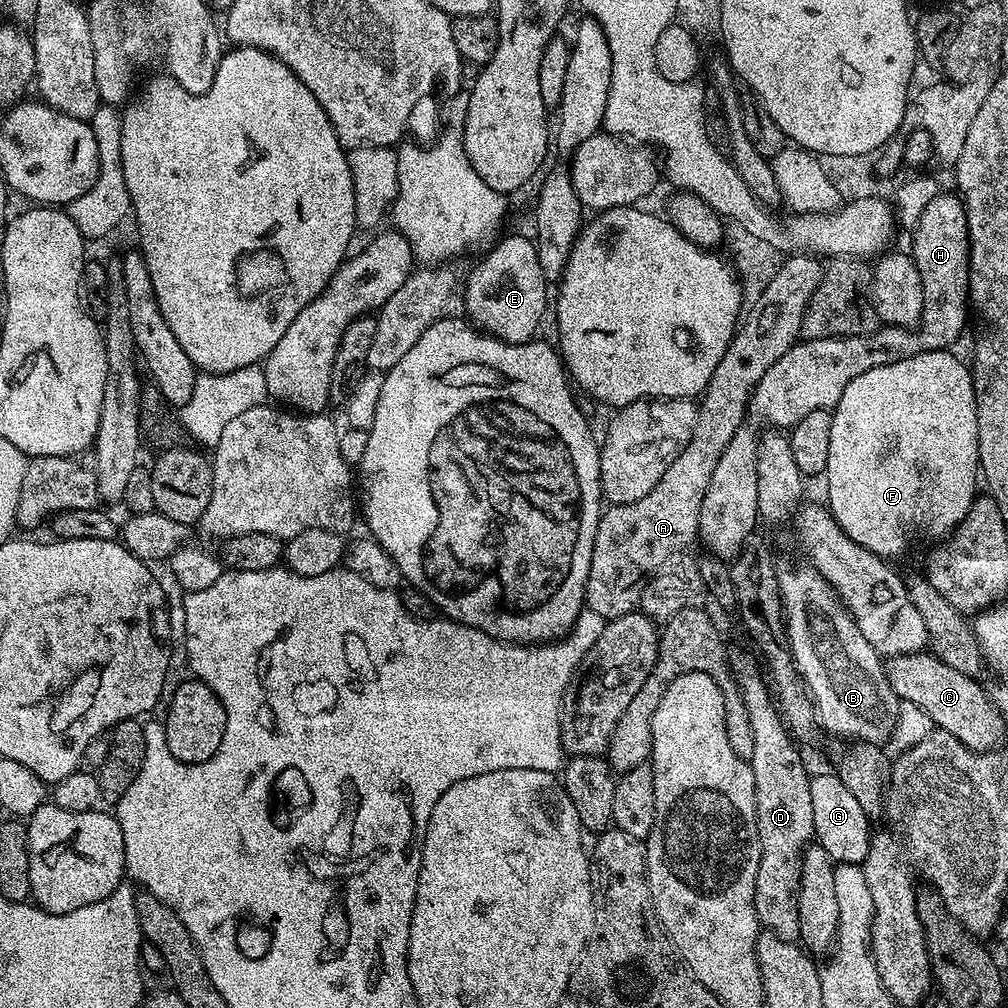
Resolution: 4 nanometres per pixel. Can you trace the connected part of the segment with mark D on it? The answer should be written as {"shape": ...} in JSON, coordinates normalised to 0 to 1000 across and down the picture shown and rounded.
{"shape":[[[727,646],[724,651],[724,662],[734,683],[736,696],[740,696],[740,706],[744,708],[744,722],[748,724],[748,748],[744,757],[750,776],[750,814],[754,832],[754,862],[748,889],[750,906],[754,912],[755,922],[766,925],[777,933],[790,935],[794,933],[794,868],[797,863],[798,843],[807,836],[810,828],[808,796],[804,796],[804,767],[796,756],[791,735],[779,717],[778,711],[774,709],[771,695],[764,686],[763,676],[756,663],[754,668],[749,653],[742,647]]]}

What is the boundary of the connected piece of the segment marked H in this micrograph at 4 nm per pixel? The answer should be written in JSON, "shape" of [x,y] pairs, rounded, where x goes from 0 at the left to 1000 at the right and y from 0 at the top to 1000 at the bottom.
{"shape":[[[934,189],[915,208],[915,216],[911,216],[909,225],[904,227],[905,246],[903,253],[911,264],[911,272],[915,276],[915,315],[911,322],[913,330],[908,333],[908,328],[900,325],[886,325],[884,323],[870,324],[869,328],[861,329],[858,333],[824,333],[814,337],[795,336],[768,363],[756,371],[756,375],[746,386],[746,396],[742,399],[740,410],[743,418],[750,421],[767,421],[770,427],[785,427],[789,421],[796,419],[800,411],[816,405],[828,406],[829,400],[835,395],[835,387],[851,375],[851,371],[859,371],[859,367],[867,367],[871,363],[883,363],[883,359],[891,359],[896,353],[906,353],[914,347],[937,347],[952,333],[956,320],[960,317],[960,306],[962,310],[962,291],[960,289],[960,221],[956,211],[956,199],[951,193],[943,189]]]}

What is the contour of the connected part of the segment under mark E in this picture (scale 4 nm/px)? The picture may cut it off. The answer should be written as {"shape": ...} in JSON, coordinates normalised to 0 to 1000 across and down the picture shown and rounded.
{"shape":[[[522,233],[504,234],[496,238],[480,254],[480,259],[464,274],[464,283],[459,283],[458,298],[463,316],[475,328],[501,337],[503,341],[520,341],[529,336],[536,325],[540,305],[545,305],[546,282],[540,277],[534,262],[534,252],[529,239]]]}

